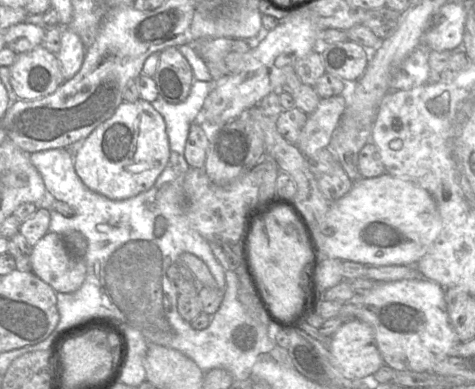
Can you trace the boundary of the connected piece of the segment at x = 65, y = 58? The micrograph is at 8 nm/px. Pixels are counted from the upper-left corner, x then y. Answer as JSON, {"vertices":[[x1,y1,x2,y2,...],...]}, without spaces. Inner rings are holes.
{"vertices":[[63,27,61,47,56,54,65,80,71,79,81,68,86,48,77,33,69,27]]}

